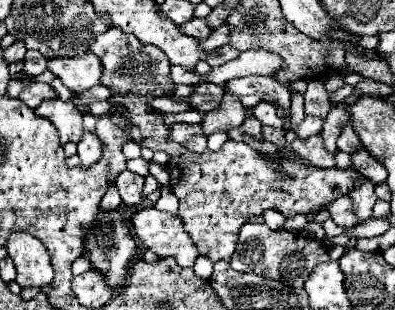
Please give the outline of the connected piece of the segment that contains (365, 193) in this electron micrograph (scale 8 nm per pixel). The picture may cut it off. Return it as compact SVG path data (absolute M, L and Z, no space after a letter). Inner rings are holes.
M364 181L364 185L356 185L356 189L352 189L352 193L348 193L354 205L354 213L358 217L358 223L364 223L366 219L372 217L372 207L376 203L376 193L374 193L374 183L372 181Z

